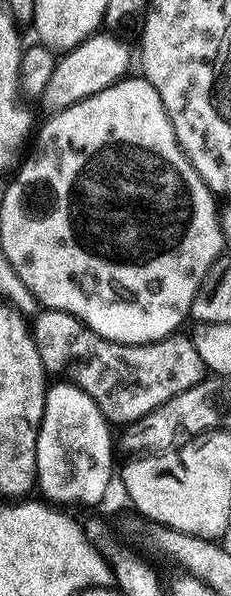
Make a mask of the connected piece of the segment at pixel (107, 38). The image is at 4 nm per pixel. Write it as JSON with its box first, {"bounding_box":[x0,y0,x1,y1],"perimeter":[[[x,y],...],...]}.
{"bounding_box":[40,33,130,109],"perimeter":[[[95,33],[84,40],[79,47],[65,52],[57,60],[52,73],[52,81],[48,81],[46,92],[40,97],[50,109],[71,107],[81,99],[108,89],[113,83],[127,78],[130,67],[130,47],[122,39],[114,35]]]}

